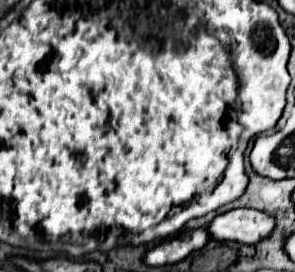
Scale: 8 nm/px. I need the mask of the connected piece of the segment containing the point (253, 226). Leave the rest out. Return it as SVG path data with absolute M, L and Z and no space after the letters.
M235 208L217 216L209 226L209 234L215 240L235 240L241 244L255 244L271 236L277 220L273 214L255 208Z

